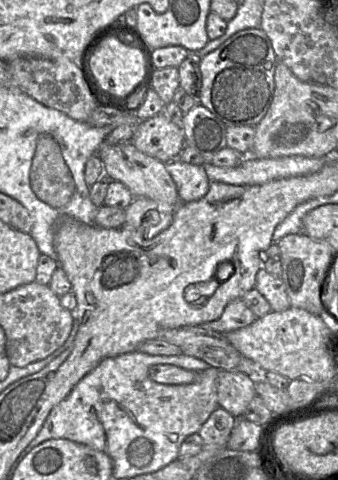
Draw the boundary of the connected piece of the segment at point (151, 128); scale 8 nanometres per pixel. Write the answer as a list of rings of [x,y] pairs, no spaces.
[[[163,112],[148,119],[142,119],[135,126],[132,143],[141,152],[168,163],[179,159],[186,146],[186,138],[181,125],[168,119]]]

